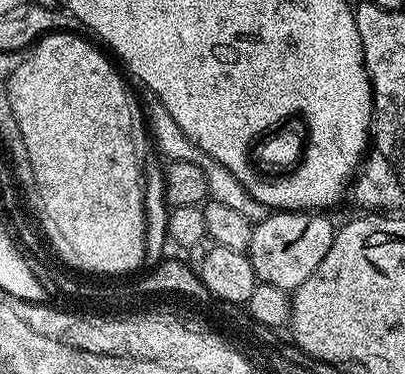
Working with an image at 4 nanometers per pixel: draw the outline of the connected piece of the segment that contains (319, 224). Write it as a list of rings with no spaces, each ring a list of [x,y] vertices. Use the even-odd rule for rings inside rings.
[[[271,211],[263,221],[254,222],[246,254],[251,260],[256,282],[288,291],[301,287],[301,283],[305,283],[305,279],[309,279],[309,275],[321,267],[321,259],[325,259],[329,247],[333,247],[337,225],[327,216],[323,211]]]

